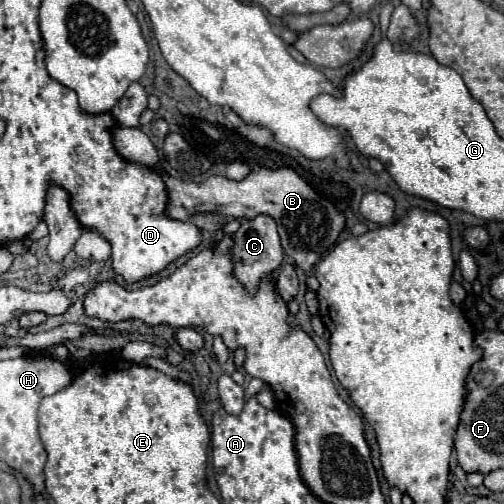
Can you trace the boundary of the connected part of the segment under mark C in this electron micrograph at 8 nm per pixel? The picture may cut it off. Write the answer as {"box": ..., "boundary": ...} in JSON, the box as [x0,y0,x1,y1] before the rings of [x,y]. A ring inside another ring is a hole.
{"box":[230,216,284,296],"boundary":[[[256,216],[252,220],[242,220],[240,228],[232,234],[234,246],[230,248],[230,256],[234,258],[234,276],[240,284],[244,284],[250,296],[256,294],[264,276],[270,276],[284,258],[284,250],[280,246],[280,236],[276,230],[276,222],[270,216]]]}

